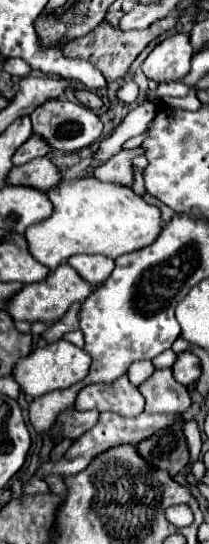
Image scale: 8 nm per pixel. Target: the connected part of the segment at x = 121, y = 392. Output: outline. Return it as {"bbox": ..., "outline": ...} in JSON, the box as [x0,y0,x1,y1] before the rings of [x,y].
{"bbox":[75,376,143,416],"outline":[[[127,376],[117,378],[113,384],[89,384],[79,390],[75,408],[77,410],[99,410],[99,412],[115,412],[121,416],[139,416],[143,412],[143,396],[129,382]]]}

